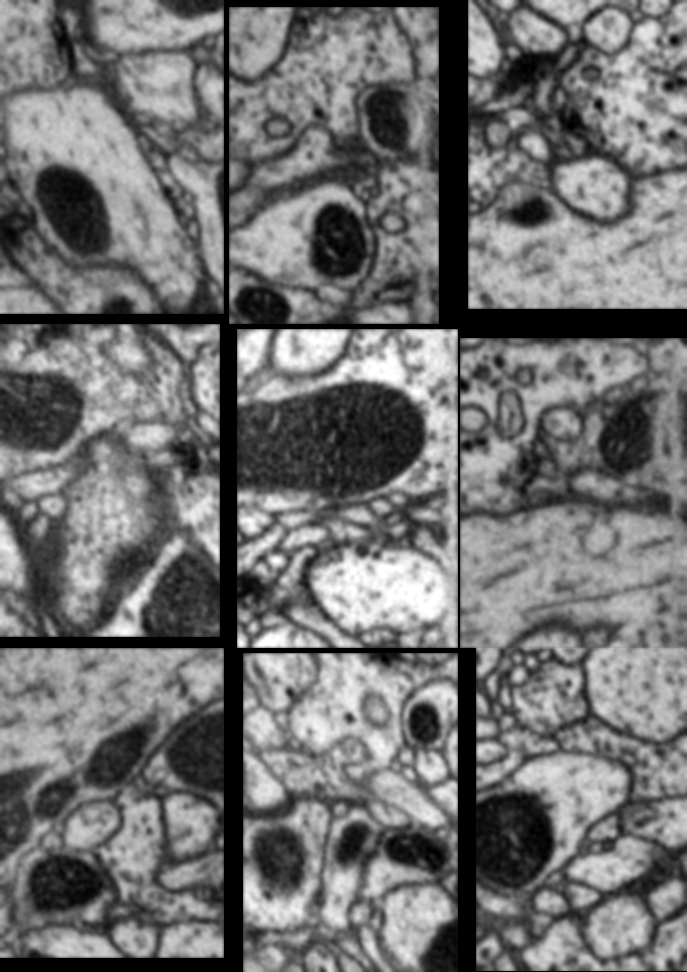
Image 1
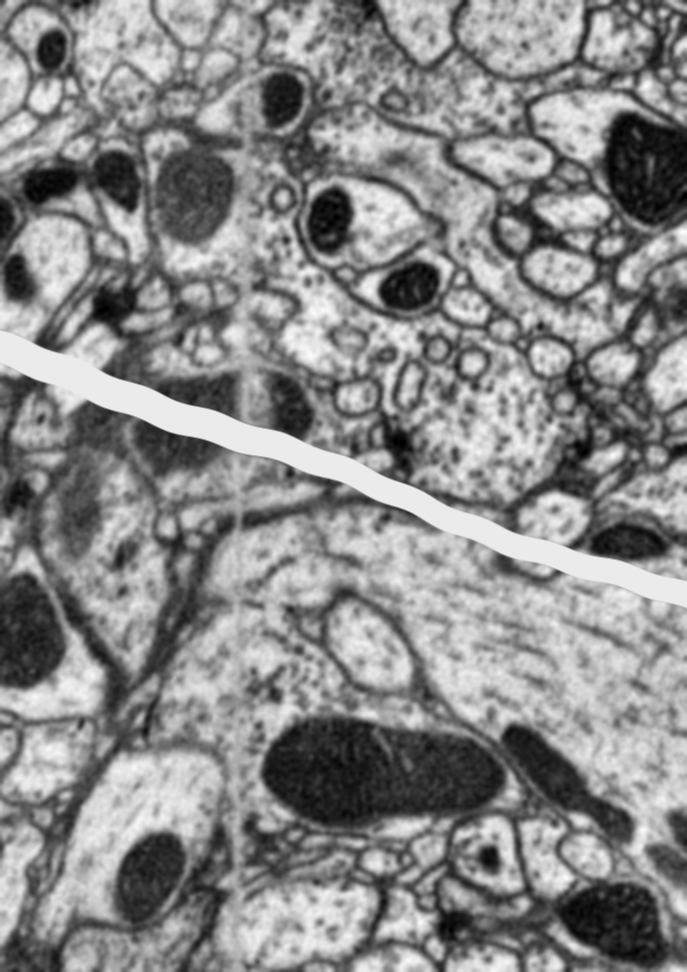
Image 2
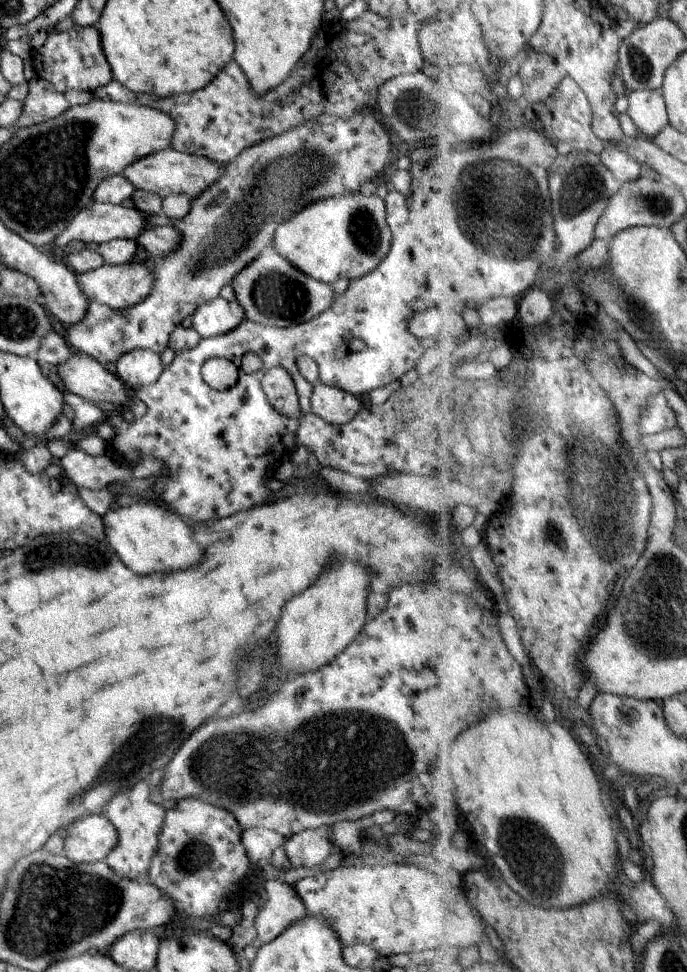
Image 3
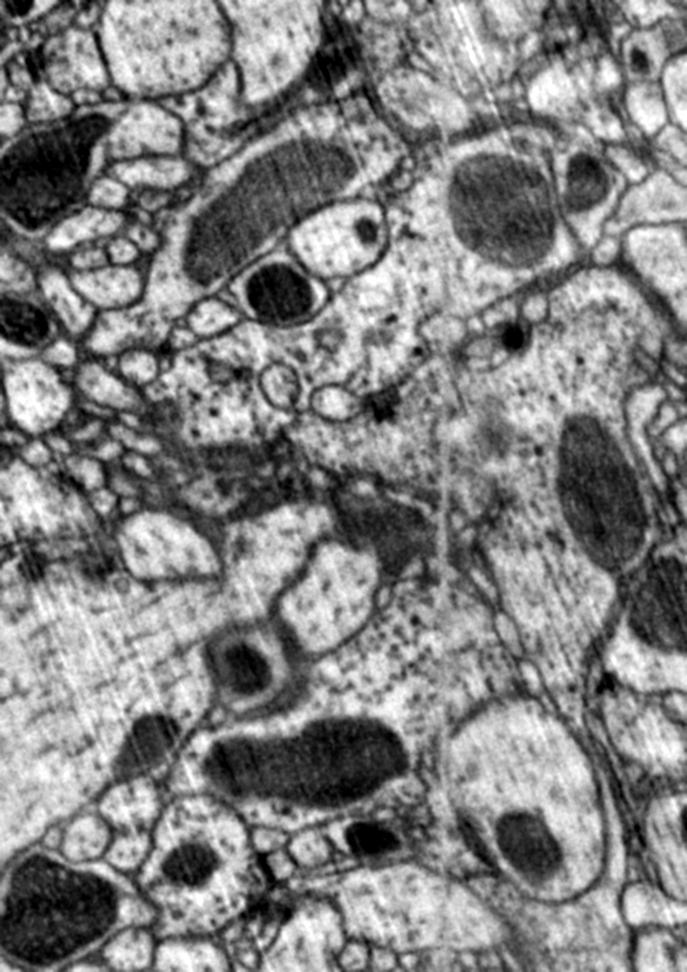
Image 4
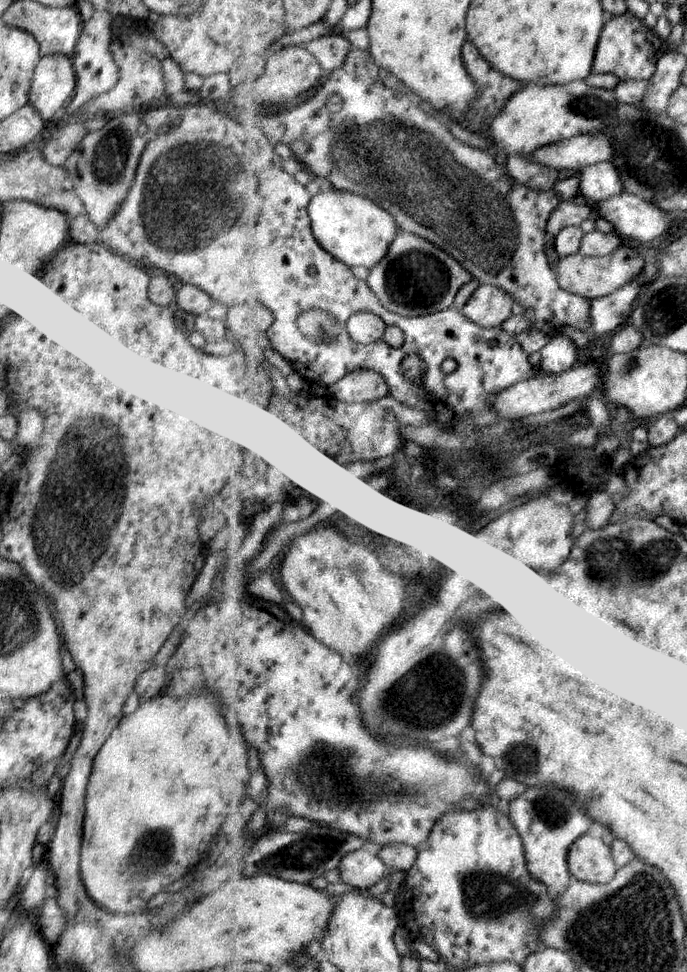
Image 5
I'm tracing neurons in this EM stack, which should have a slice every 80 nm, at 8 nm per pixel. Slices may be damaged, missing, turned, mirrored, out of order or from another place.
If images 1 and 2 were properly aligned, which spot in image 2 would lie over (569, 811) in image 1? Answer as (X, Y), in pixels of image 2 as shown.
(598, 150)

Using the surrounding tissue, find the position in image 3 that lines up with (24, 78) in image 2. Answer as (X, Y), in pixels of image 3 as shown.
(668, 97)

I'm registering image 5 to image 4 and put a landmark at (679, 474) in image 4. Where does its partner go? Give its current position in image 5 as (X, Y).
(0, 487)

